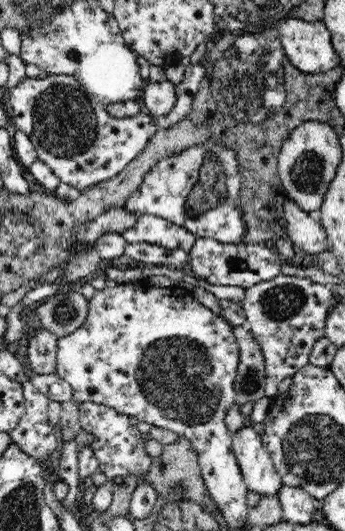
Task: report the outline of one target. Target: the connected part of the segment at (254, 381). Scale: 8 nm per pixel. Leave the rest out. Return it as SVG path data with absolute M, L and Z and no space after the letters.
M225 319L230 326L232 326L232 330L238 343L240 353L239 353L239 364L237 366L237 372L235 376L235 384L234 389L236 392L235 395L235 403L237 405L244 405L247 402L255 403L260 398L265 397L265 359L263 354L263 348L257 340L255 340L255 335L251 333L251 331L243 328L243 326L235 326L234 324L230 324L228 320Z

